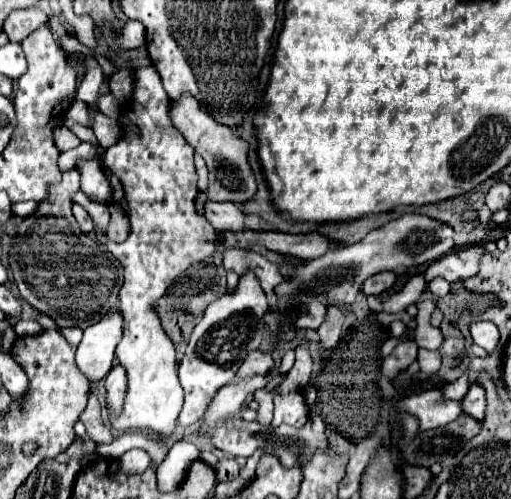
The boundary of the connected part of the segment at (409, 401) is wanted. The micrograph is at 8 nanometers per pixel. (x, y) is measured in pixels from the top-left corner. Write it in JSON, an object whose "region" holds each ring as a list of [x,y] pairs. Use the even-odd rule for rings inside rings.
{"region":[[[438,388],[406,396],[396,404],[396,408],[400,412],[416,416],[420,422],[420,432],[442,428],[462,414],[460,402],[446,400]]]}

